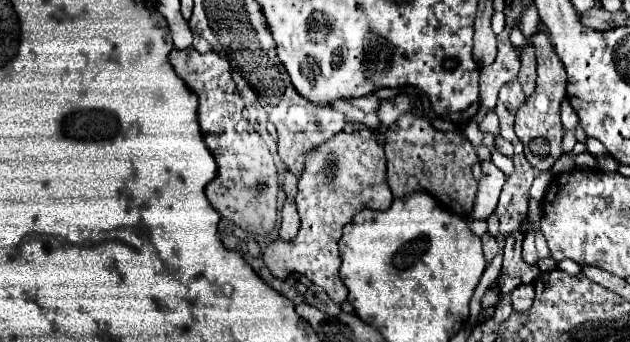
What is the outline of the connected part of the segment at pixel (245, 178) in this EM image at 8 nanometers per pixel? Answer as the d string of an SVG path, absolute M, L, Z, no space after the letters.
M172 49L170 65L176 75L198 95L198 121L206 147L216 159L218 173L206 187L210 205L236 227L254 237L266 237L276 227L276 199L278 199L278 169L262 141L262 137L244 119L244 103L232 81L230 63L216 55L200 55L196 49Z

